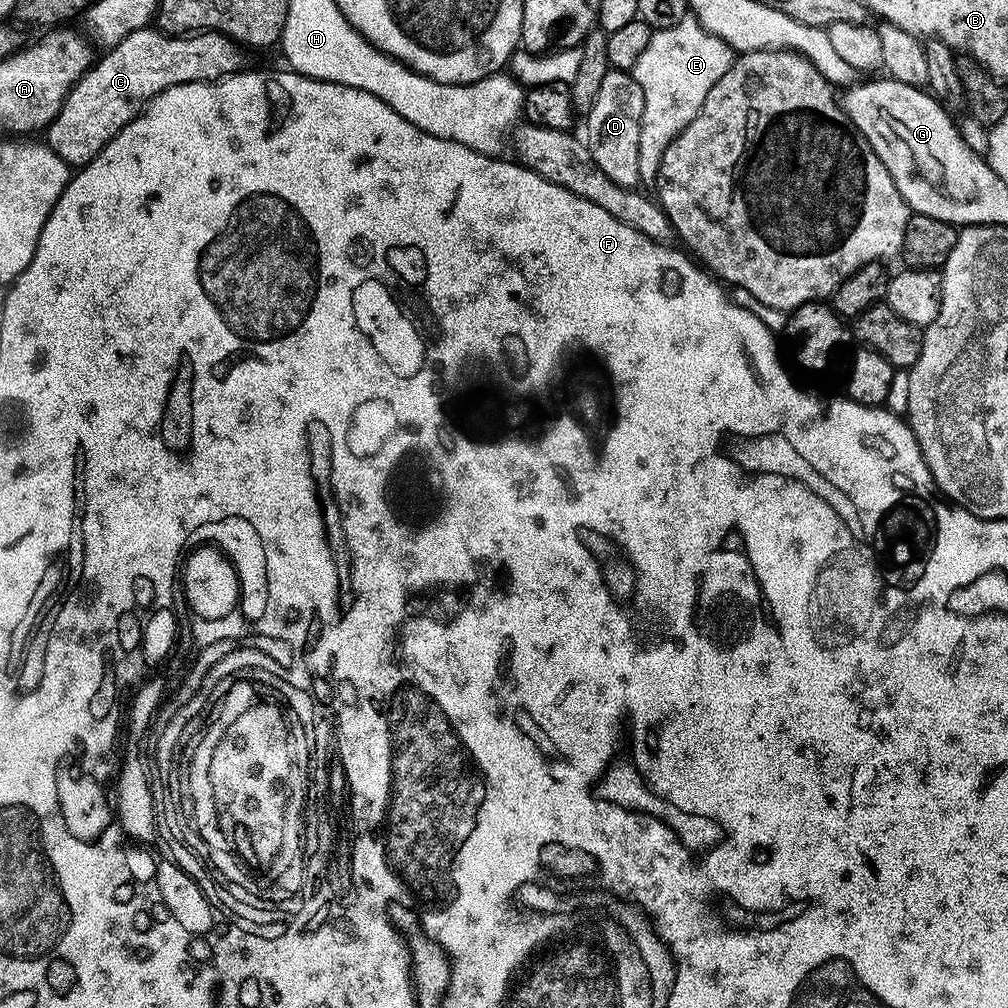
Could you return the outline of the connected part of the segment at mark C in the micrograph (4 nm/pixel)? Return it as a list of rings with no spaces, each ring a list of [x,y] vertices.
[[[149,26],[134,30],[134,34],[126,34],[122,42],[111,45],[105,52],[108,53],[101,60],[99,57],[86,75],[81,76],[80,81],[73,86],[70,94],[62,102],[62,110],[46,129],[48,147],[70,166],[89,164],[133,118],[140,115],[144,105],[158,94],[174,86],[193,84],[199,80],[211,82],[231,76],[232,73],[241,71],[245,67],[243,56],[245,53],[241,45],[231,40],[229,36],[223,36],[221,32],[169,34]]]

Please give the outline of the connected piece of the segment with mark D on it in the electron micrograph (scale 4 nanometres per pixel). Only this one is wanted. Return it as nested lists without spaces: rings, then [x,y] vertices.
[[[608,70],[608,73],[601,75],[598,96],[594,99],[593,109],[586,117],[586,143],[602,174],[606,174],[610,182],[623,188],[635,189],[640,184],[638,134],[642,134],[643,109],[642,86],[638,86],[631,71]]]

